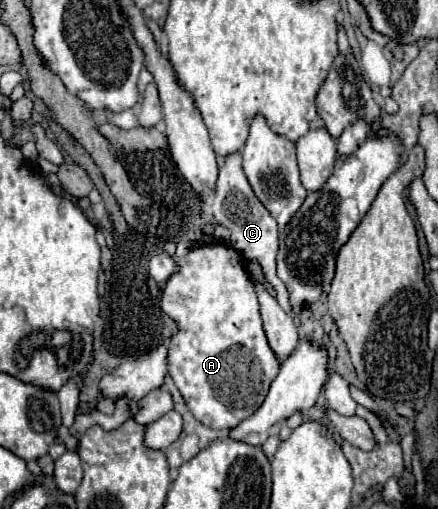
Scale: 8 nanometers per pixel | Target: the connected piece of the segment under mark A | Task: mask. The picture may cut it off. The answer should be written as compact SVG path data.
M224 243L194 245L188 255L178 259L178 271L166 281L160 305L162 311L178 323L178 333L168 341L168 373L188 409L210 429L234 429L262 405L280 371L280 361L276 353L272 353L262 329L258 299L242 255Z

